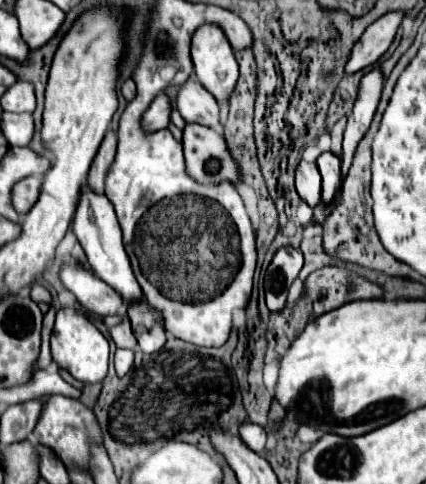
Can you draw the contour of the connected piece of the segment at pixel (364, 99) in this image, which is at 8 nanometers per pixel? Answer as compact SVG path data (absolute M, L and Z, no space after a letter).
M375 68L373 72L363 76L359 98L353 106L353 112L351 112L347 128L345 128L345 138L343 138L343 152L341 152L341 174L343 174L343 178L349 172L357 144L361 142L365 132L369 130L369 124L371 124L373 114L375 114L377 104L379 104L381 88L383 88L383 76L381 76L379 68Z

